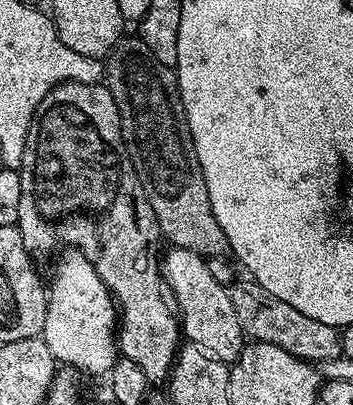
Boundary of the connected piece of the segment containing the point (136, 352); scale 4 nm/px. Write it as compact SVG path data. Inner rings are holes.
M66 80L42 98L26 138L26 150L18 169L22 178L22 206L18 206L18 227L32 259L43 262L60 242L72 243L98 270L102 282L112 291L118 305L118 352L142 366L149 385L163 385L172 375L172 365L182 343L180 313L172 288L162 271L162 237L150 198L140 185L124 144L118 106L103 83L87 84Z

